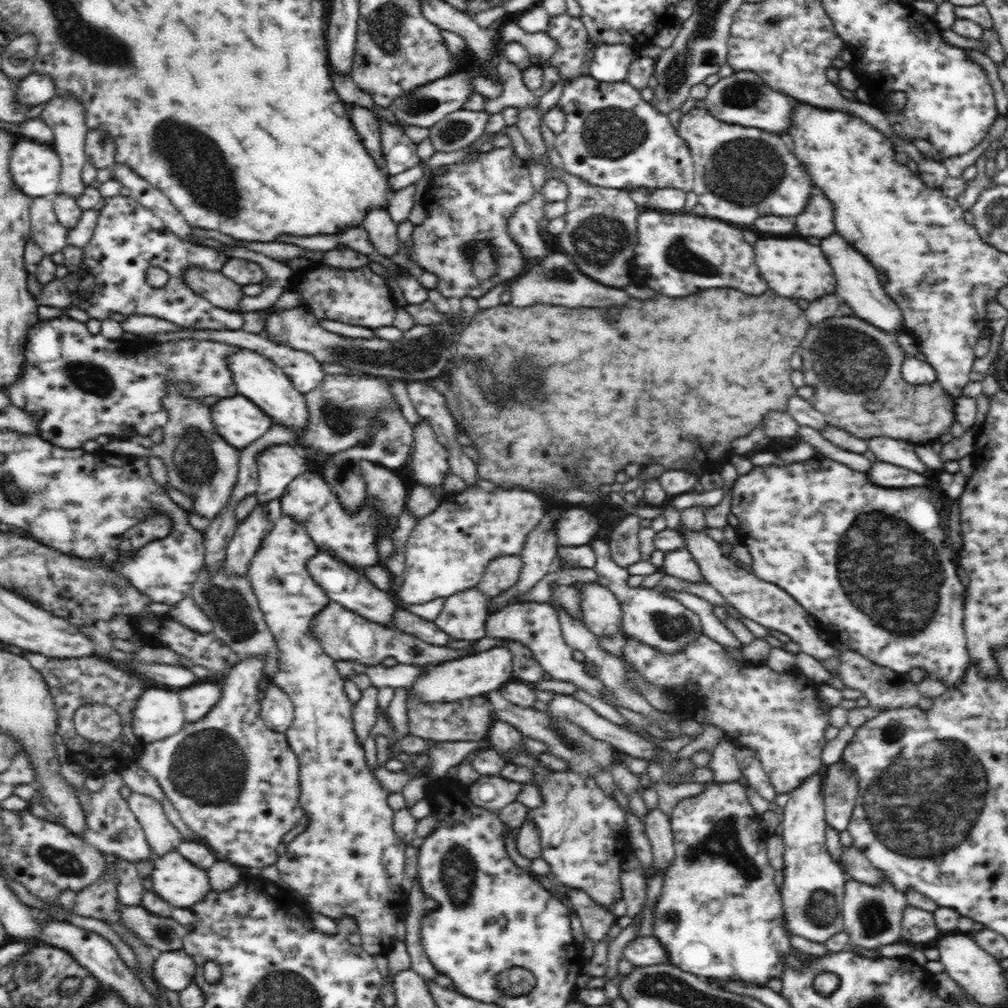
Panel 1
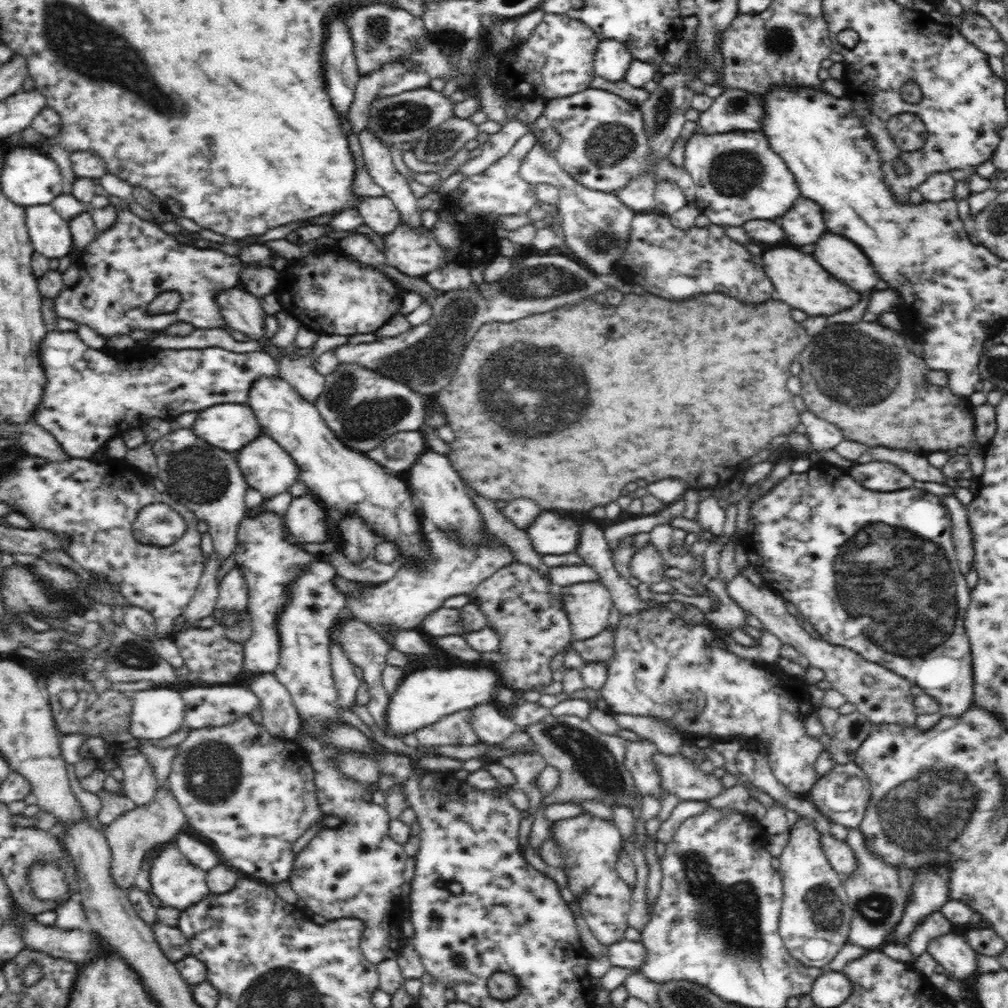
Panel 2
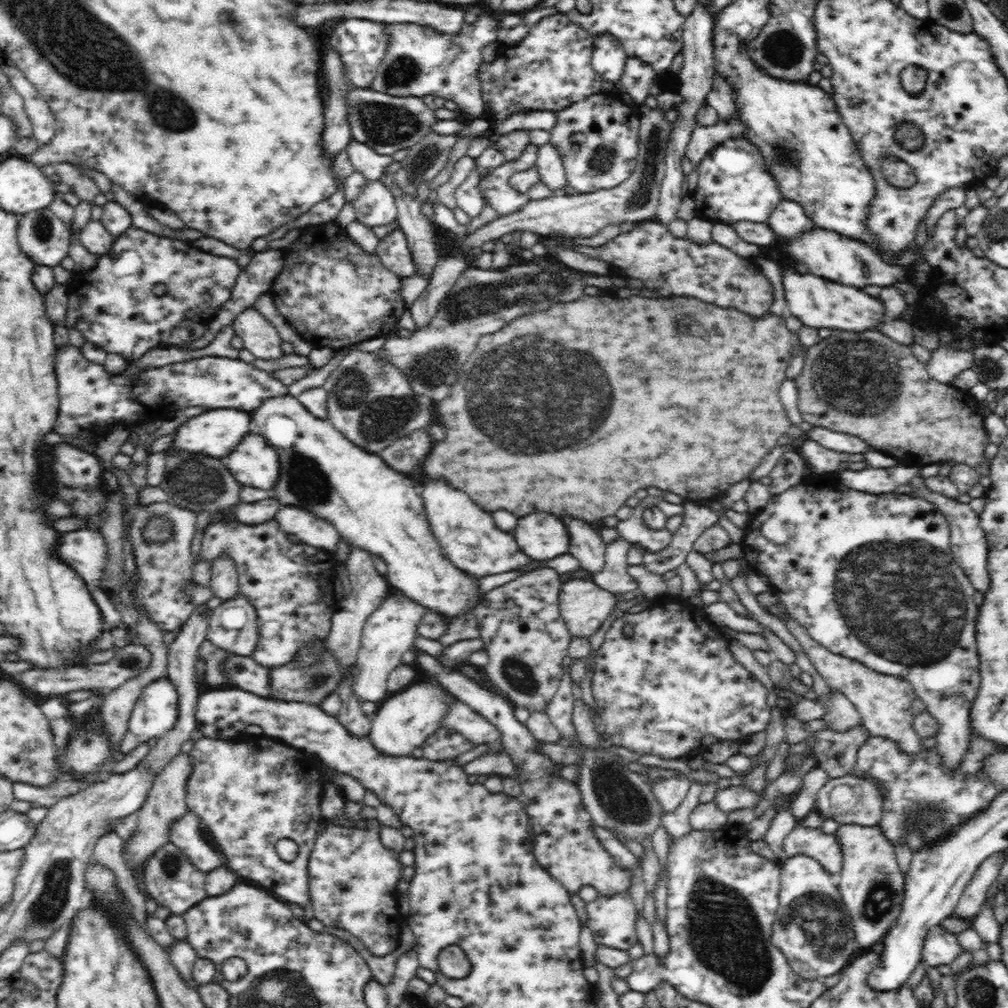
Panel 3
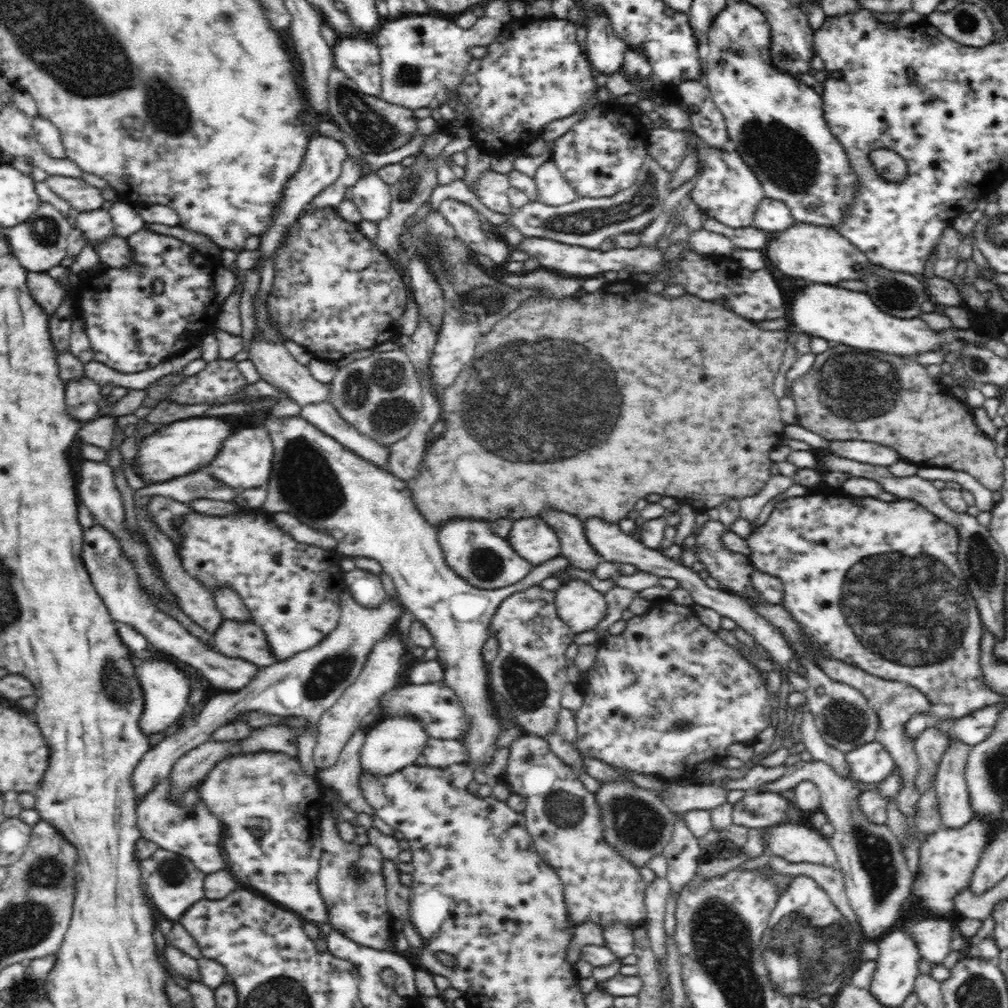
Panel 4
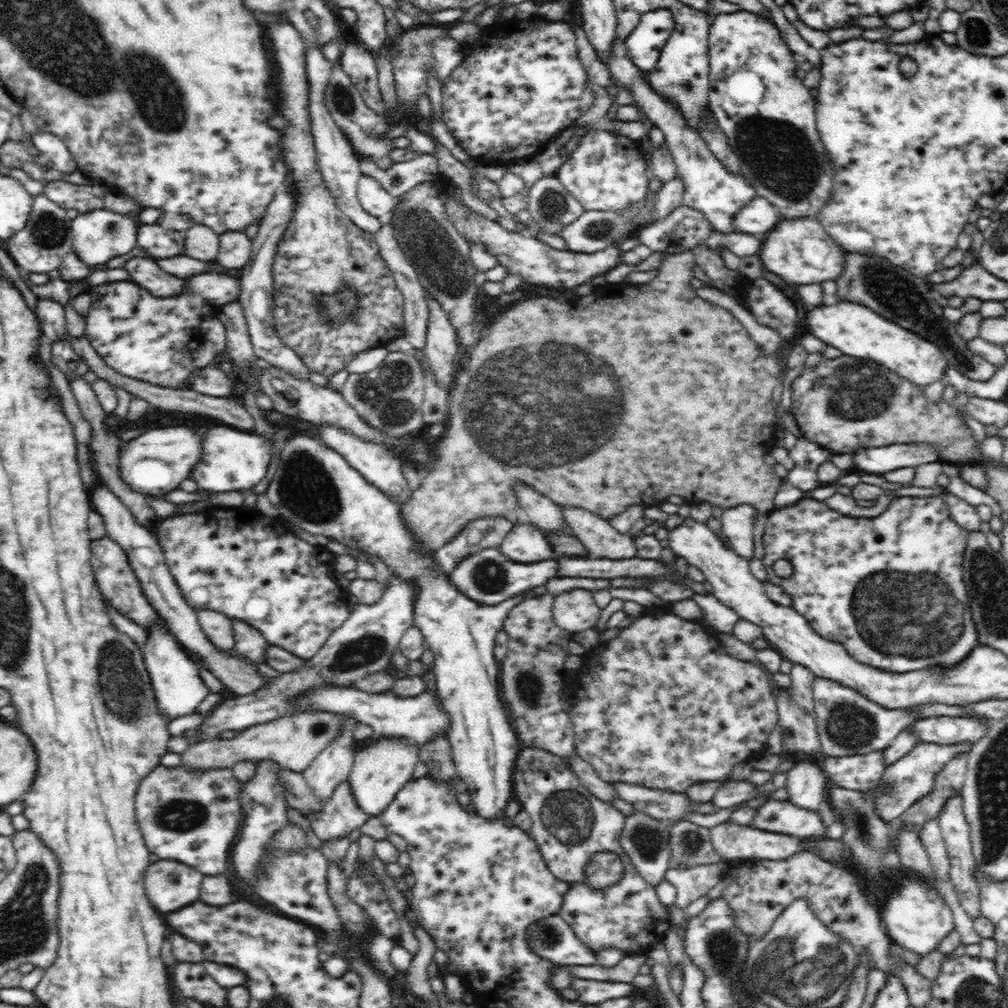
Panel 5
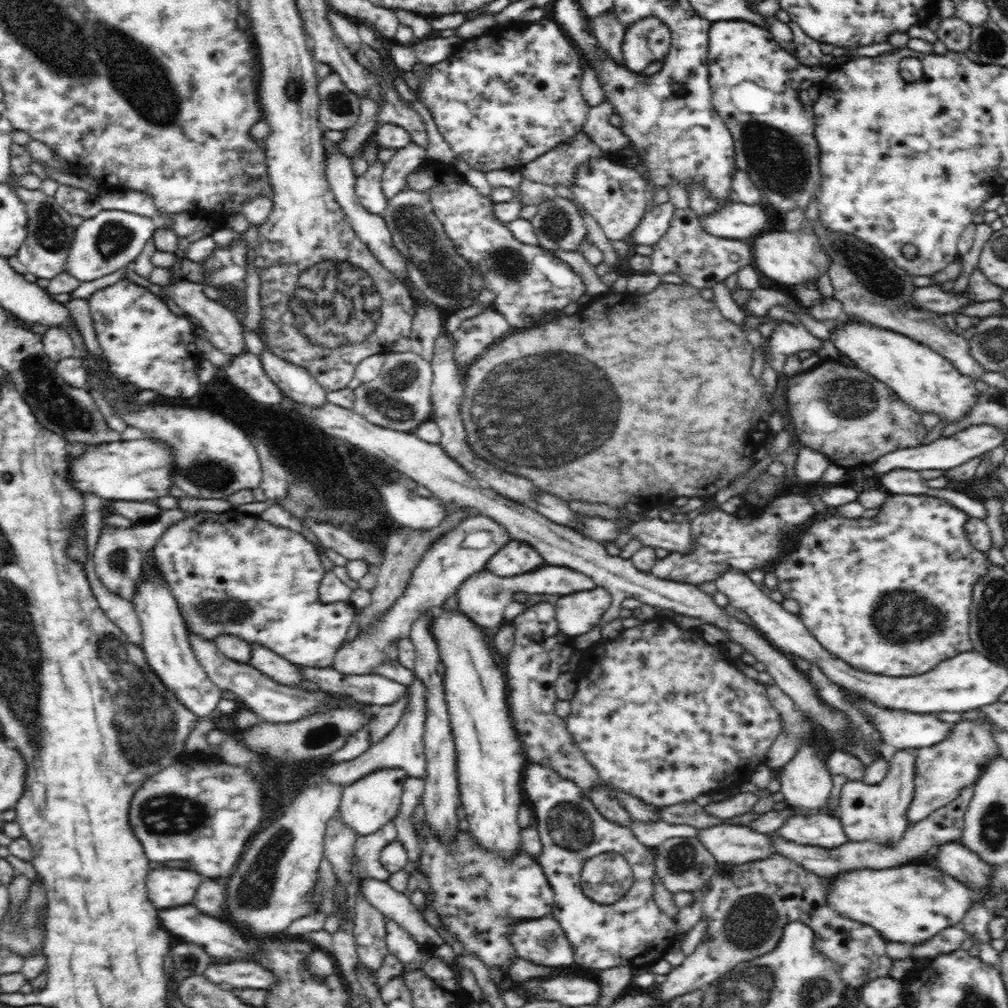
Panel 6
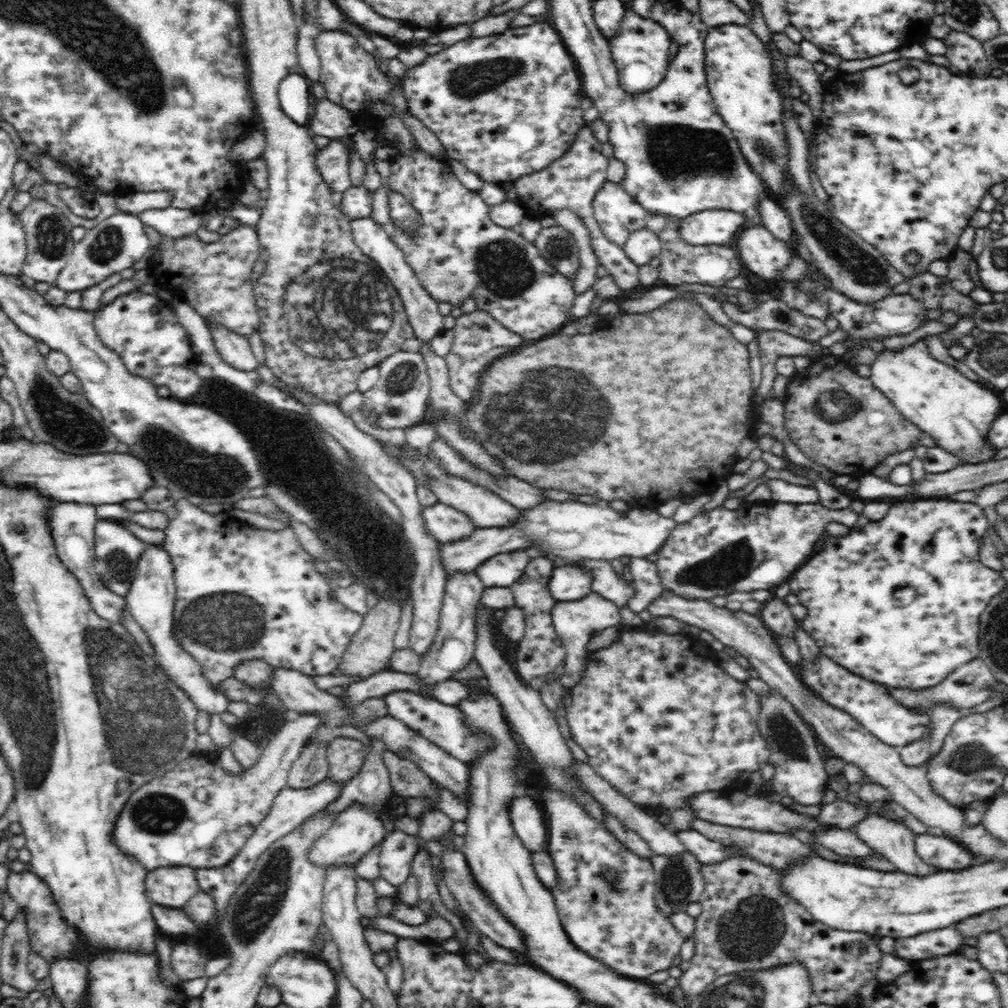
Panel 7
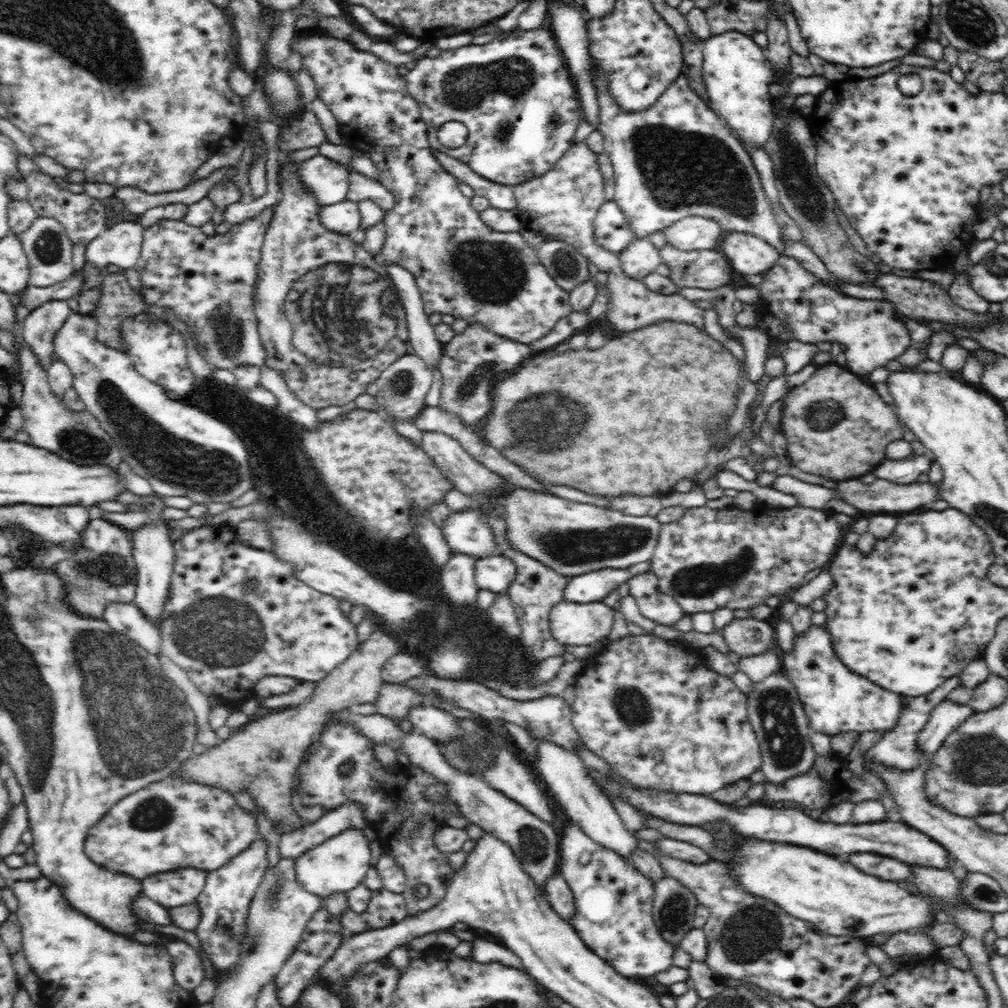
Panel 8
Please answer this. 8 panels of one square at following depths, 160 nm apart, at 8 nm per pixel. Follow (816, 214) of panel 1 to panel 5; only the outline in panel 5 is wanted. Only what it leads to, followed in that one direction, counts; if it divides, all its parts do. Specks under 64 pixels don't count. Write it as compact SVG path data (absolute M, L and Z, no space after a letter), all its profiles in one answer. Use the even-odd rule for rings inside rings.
M756 197L735 214L735 230L748 234L766 234L782 220L782 215L768 200Z

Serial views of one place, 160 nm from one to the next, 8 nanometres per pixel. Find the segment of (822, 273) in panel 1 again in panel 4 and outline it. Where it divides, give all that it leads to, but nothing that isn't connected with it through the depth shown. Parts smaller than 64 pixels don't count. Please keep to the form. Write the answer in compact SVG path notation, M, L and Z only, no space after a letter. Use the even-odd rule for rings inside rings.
M810 284L804 290L798 290L796 298L793 298L791 310L791 324L801 333L807 333L812 337L820 337L830 342L831 344L842 344L850 346L852 349L862 350L878 350L886 354L895 354L904 358L914 358L916 354L926 354L926 352L942 350L943 347L962 339L968 344L978 347L987 347L986 342L992 340L982 336L977 330L972 327L968 329L949 328L945 331L935 332L920 318L896 318L891 314L886 314L880 310L873 302L870 296L861 291L844 290L844 288L836 288L828 284Z

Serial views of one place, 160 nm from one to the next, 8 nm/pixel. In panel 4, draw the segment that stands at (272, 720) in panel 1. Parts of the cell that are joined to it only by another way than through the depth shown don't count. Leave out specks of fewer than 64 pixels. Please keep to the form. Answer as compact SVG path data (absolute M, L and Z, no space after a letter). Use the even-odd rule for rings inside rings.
M94 524L84 530L82 559L85 570L89 573L89 578L104 605L108 608L112 619L117 623L133 626L147 638L151 649L163 651L186 662L196 668L210 685L226 688L228 692L246 688L249 682L252 682L252 678L258 674L260 665L252 664L241 658L232 658L209 648L198 637L194 637L184 629L178 620L161 612L140 585L134 566L121 550L114 535L102 526Z

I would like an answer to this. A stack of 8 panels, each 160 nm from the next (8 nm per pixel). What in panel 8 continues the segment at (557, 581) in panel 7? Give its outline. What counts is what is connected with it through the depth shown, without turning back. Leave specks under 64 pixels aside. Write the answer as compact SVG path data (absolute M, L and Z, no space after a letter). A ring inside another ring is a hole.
M650 561L641 562L626 569L603 569L589 574L569 578L564 590L566 602L590 603L603 602L610 593L617 590L635 575L651 571Z

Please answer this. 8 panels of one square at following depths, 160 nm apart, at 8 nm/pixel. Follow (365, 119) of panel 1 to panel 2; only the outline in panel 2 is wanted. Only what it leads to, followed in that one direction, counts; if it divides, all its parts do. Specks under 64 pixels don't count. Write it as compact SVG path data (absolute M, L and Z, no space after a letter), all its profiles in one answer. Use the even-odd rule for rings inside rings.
M365 130L358 134L362 147L362 158L368 173L374 182L386 191L386 196L392 200L400 214L402 224L412 228L420 228L422 209L417 197L410 189L409 181L400 175L394 167L390 148L382 141Z

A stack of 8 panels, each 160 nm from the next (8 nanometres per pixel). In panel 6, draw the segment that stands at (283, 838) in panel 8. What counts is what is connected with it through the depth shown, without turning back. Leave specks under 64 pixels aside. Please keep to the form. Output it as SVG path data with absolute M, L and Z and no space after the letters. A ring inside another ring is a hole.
M409 690L403 695L402 699L394 702L394 704L388 704L388 706L371 705L371 712L374 716L366 726L371 744L380 742L382 738L388 736L396 728L396 724L400 722L400 718L404 714L408 699L410 699Z

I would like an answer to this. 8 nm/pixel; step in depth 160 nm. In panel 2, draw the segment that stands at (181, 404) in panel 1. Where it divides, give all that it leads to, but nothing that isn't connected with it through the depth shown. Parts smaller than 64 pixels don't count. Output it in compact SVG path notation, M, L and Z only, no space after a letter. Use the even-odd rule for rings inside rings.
M191 427L168 432L162 440L152 442L152 451L156 455L158 476L166 486L166 493L208 524L214 553L220 561L225 561L238 548L237 530L247 516L244 494L249 484L234 454L208 444L196 436Z

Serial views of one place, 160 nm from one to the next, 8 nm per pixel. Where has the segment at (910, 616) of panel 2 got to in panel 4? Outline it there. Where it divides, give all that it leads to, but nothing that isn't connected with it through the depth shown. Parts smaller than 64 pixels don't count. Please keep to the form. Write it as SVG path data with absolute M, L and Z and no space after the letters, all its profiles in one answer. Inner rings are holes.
M795 496L778 501L773 508L766 522L754 529L744 537L751 551L751 564L756 571L778 578L784 584L783 606L789 614L801 625L800 629L806 635L826 649L830 656L846 664L852 664L865 670L867 674L892 681L899 681L913 688L916 688L922 695L928 697L930 701L930 715L935 721L952 721L967 714L972 714L980 708L994 706L1002 702L1004 697L994 693L988 684L982 679L980 670L979 652L980 638L982 636L982 626L978 606L970 596L968 584L965 582L964 574L957 558L959 546L959 532L955 526L944 522L933 512L924 508L918 502L912 500L896 500L896 502L880 502L876 498L862 498L860 504L856 504L852 498L836 498L836 496ZM900 630L900 632L896 632ZM854 632L856 636L854 636ZM862 642L862 644L860 644ZM872 650L872 652L868 652ZM876 652L876 654L874 654ZM882 654L884 658L880 658ZM892 660L892 662L890 662ZM916 660L920 666L900 666L900 664L910 664ZM900 662L900 664L894 664ZM948 738L948 750L942 754L934 782L941 824L946 829L960 829L974 816L969 803L965 766L971 745Z

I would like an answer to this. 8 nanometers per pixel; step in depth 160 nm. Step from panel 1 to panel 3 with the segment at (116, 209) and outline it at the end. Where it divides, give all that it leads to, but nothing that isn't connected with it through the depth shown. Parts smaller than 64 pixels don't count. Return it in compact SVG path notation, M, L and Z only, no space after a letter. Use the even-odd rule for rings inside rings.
M130 226L124 234L120 234L120 236L114 238L112 248L110 248L106 254L98 255L96 266L94 266L92 270L88 270L88 274L84 276L84 278L90 278L90 280L94 280L94 282L88 282L88 284L86 284L86 288L82 290L82 295L78 295L77 293L74 296L69 295L68 312L66 312L64 325L67 328L78 329L88 342L102 348L104 352L107 352L108 354L119 354L128 363L131 363L132 361L138 360L138 358L142 358L142 356L144 356L148 350L152 350L152 348L170 346L170 334L172 334L172 330L174 330L174 328L176 328L183 320L192 320L197 323L209 322L215 316L217 309L231 297L231 290L236 284L236 279L242 269L243 267L232 258L216 256L208 252L200 251L194 248L194 246L190 246L186 241L162 237L155 233L150 233L143 229Z

